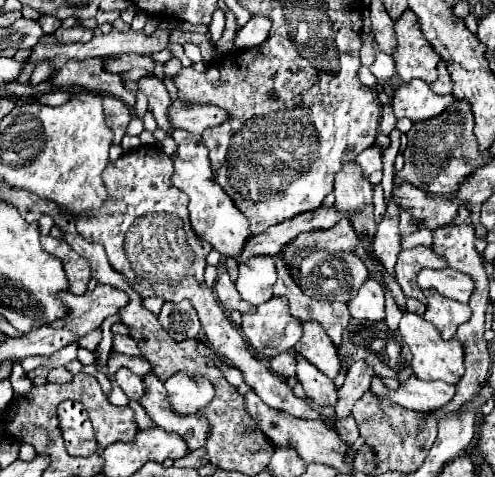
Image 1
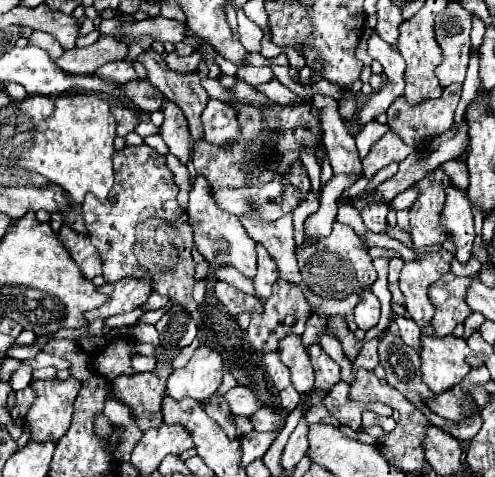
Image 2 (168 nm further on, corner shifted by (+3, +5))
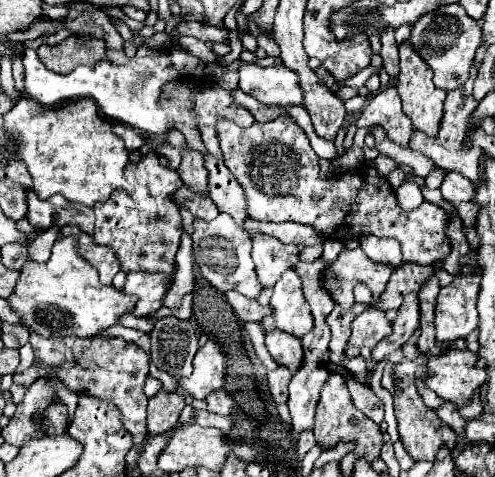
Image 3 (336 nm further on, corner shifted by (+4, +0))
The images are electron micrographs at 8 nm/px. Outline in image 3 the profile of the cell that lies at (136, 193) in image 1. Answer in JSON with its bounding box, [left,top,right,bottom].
[95,155,183,273]

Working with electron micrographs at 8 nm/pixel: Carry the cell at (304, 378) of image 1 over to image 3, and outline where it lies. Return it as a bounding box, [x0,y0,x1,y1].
[265,331,303,373]

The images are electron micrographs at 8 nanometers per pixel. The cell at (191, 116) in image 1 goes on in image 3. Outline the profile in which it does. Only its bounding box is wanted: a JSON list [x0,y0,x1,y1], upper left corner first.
[217,115,451,265]

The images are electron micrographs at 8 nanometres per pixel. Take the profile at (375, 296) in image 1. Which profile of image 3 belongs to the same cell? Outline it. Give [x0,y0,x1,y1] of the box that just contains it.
[349,307,391,349]

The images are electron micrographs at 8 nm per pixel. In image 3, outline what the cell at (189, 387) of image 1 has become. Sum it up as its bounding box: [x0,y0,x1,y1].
[179,339,225,399]

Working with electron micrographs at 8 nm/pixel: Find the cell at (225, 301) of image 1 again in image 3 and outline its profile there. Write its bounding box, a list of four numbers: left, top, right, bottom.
[227,291,271,323]

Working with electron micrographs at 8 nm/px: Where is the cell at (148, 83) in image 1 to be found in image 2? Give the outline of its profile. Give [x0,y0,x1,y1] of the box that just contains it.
[160,98,190,164]

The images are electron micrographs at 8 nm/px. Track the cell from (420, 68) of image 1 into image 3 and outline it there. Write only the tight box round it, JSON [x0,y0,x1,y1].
[395,43,447,137]

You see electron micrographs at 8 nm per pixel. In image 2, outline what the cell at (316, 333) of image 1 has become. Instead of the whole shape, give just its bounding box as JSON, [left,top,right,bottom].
[306,344,340,390]

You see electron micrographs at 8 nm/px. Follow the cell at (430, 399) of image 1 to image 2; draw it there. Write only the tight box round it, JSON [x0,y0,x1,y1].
[424,386,462,422]

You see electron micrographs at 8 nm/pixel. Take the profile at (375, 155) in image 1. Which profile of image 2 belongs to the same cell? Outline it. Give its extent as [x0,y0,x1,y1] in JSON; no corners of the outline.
[364,132,414,176]

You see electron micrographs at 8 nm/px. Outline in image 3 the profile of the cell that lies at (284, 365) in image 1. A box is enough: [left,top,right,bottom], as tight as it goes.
[267,367,291,405]

